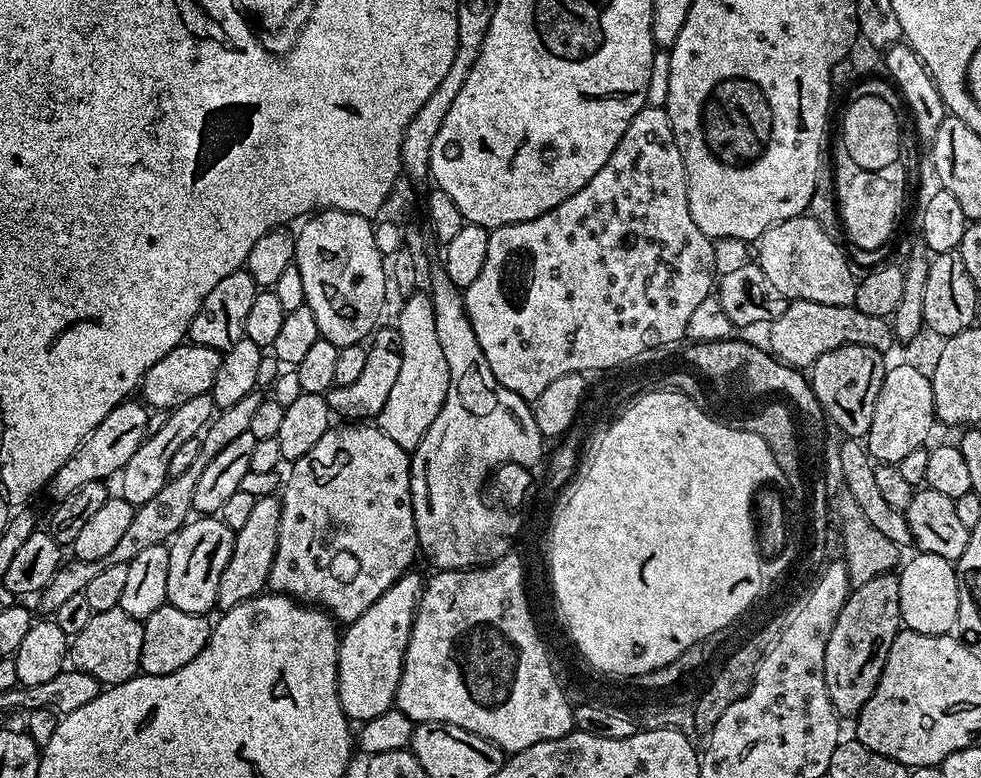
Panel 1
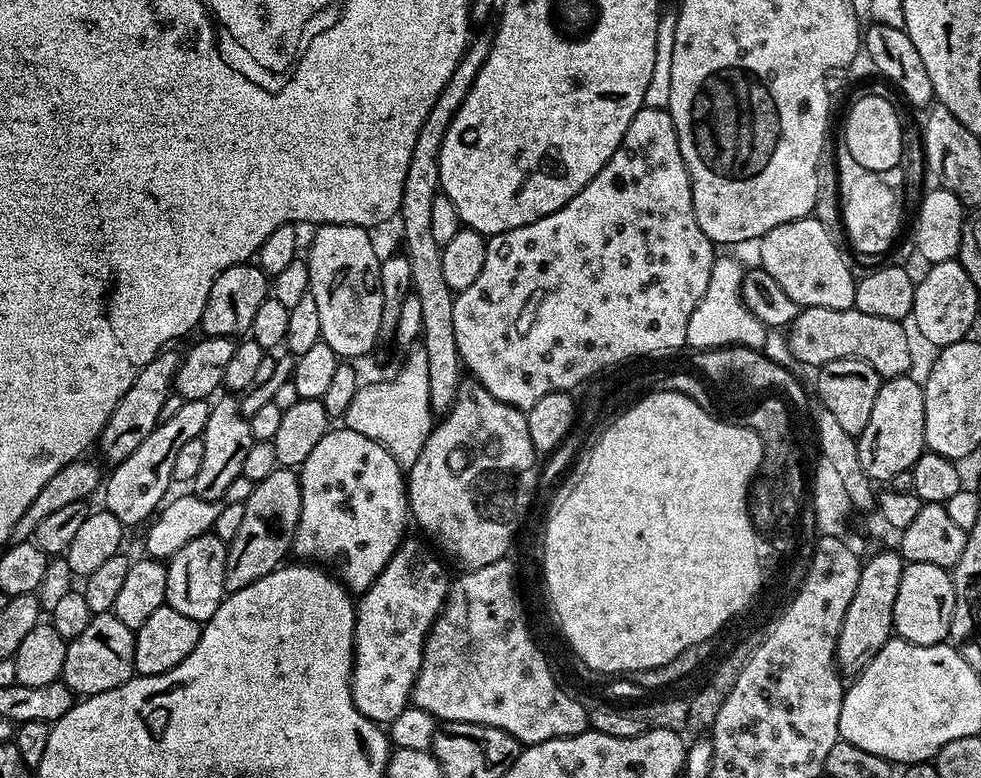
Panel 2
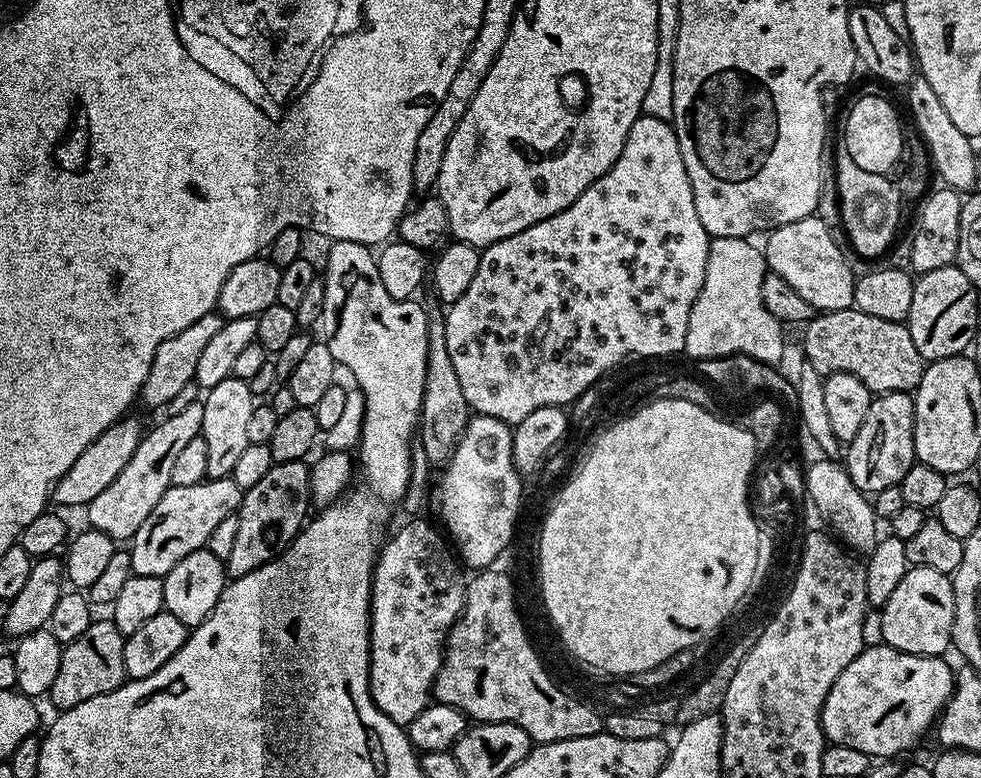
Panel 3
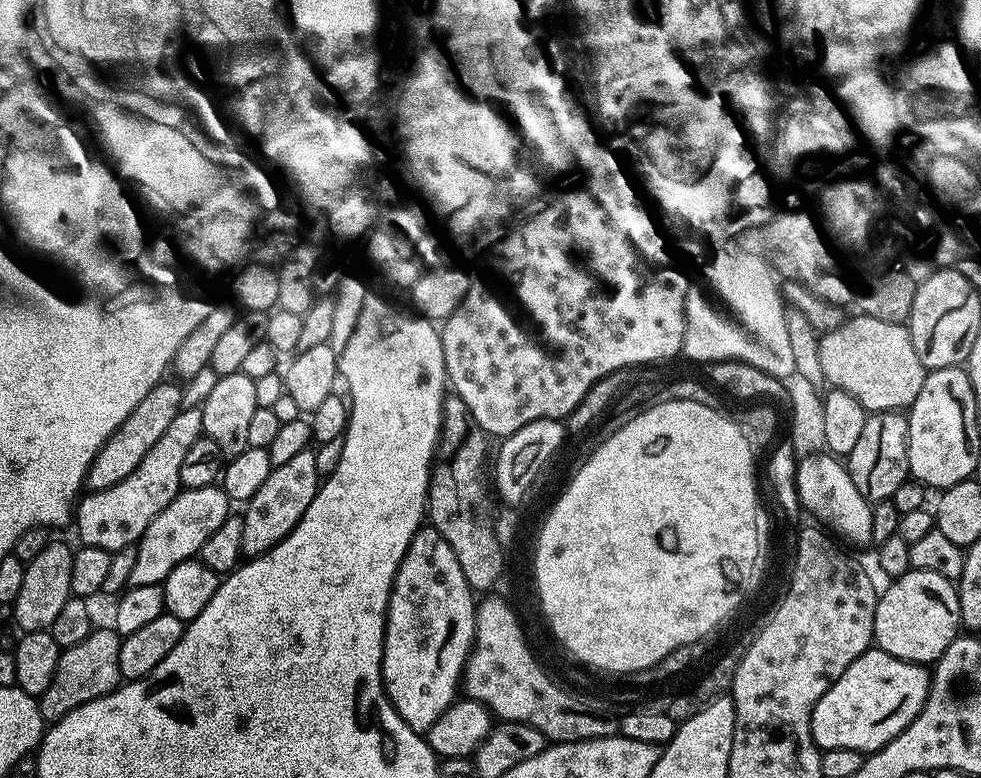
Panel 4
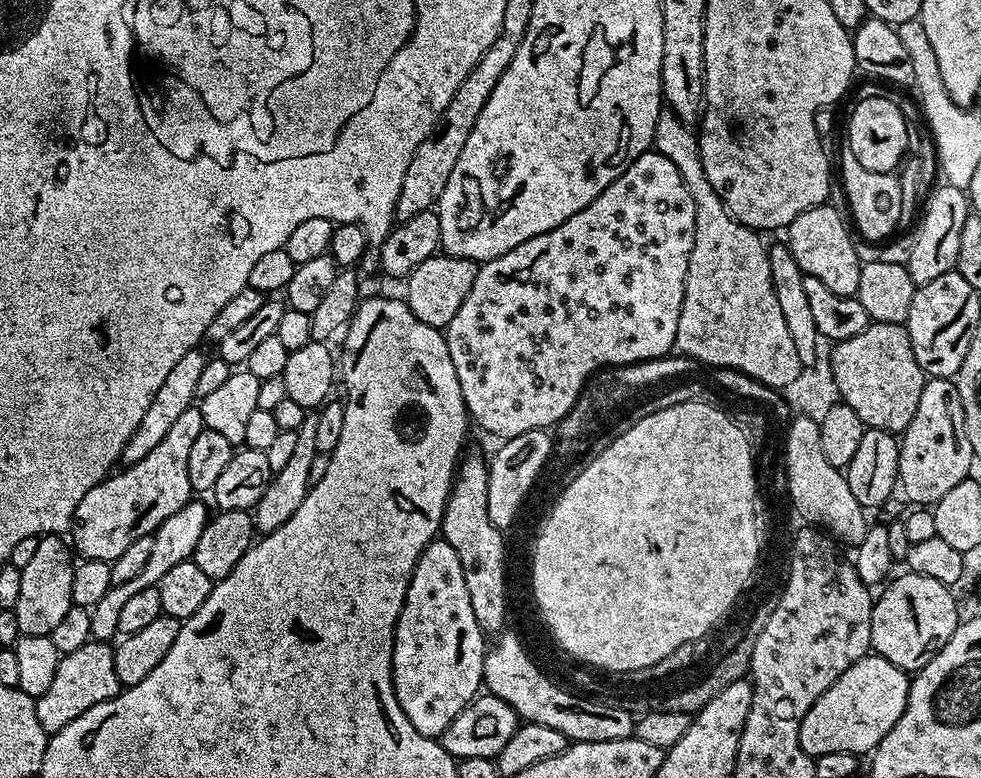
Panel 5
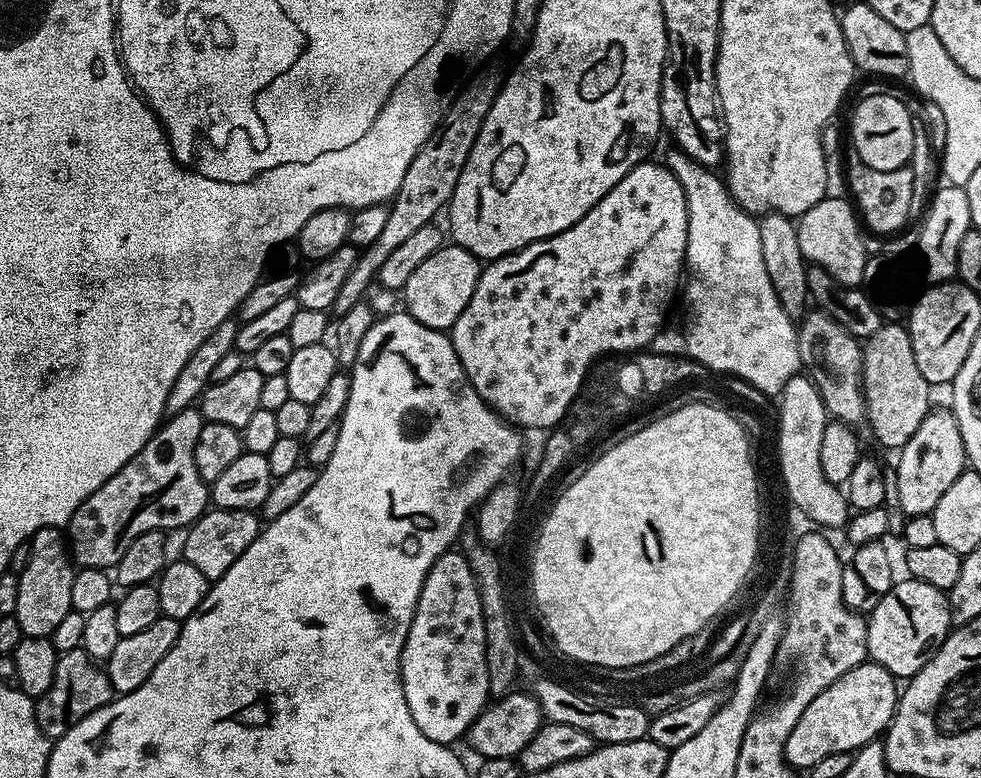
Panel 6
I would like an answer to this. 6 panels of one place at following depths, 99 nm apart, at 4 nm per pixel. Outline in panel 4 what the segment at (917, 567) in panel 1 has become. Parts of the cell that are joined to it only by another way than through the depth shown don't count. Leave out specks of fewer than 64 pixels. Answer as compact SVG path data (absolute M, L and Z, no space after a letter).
M913 568L895 577L888 589L879 593L874 610L874 630L872 639L875 647L881 648L894 658L902 658L911 664L925 666L935 665L941 654L961 635L960 594L957 585L951 580L942 578L942 574L933 574L931 570Z

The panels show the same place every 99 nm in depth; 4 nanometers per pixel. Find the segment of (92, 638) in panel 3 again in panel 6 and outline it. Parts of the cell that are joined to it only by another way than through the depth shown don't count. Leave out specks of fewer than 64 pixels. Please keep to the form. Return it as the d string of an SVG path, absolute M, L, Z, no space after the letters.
M78 647L69 652L59 653L54 682L50 682L50 690L42 694L36 701L36 721L49 741L59 740L71 724L77 724L86 714L106 706L115 697L108 673L97 661L91 660L83 648Z

